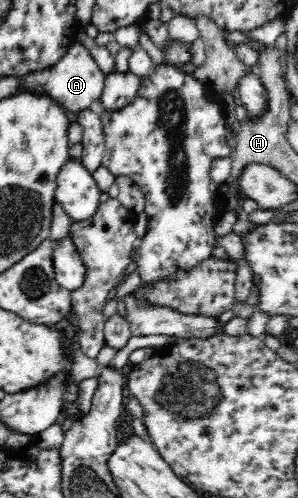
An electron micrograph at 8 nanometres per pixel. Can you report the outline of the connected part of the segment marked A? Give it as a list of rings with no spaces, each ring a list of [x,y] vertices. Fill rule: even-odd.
[[[76,43],[68,48],[67,54],[63,55],[55,65],[22,76],[20,85],[28,89],[29,93],[42,93],[57,100],[66,110],[79,113],[98,107],[106,75],[89,55],[89,51],[83,45]]]

